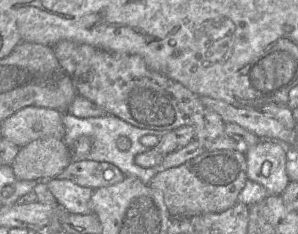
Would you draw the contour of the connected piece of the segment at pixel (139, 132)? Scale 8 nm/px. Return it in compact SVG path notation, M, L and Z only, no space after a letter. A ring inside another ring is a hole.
M62 113L62 122L65 128L65 134L62 138L70 147L81 136L88 136L92 139L91 151L84 157L79 157L74 160L94 160L98 162L109 162L118 167L125 176L136 177L144 184L148 185L150 180L160 171L159 166L141 167L136 164L135 156L148 150L147 147L141 144L141 137L148 135L151 129L144 129L133 126L126 121L106 114L100 117L80 118ZM120 137L126 137L130 140L130 147L127 150L120 150L117 147L117 140Z

